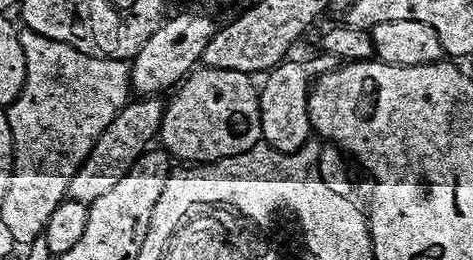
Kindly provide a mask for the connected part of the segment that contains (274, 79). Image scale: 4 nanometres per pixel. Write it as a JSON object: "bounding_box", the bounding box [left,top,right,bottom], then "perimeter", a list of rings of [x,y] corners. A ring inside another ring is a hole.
{"bounding_box":[259,59,313,153],"perimeter":[[[285,59],[268,70],[259,89],[259,110],[261,111],[262,140],[281,153],[299,150],[311,137],[308,119],[307,94],[313,74],[307,59]]]}

